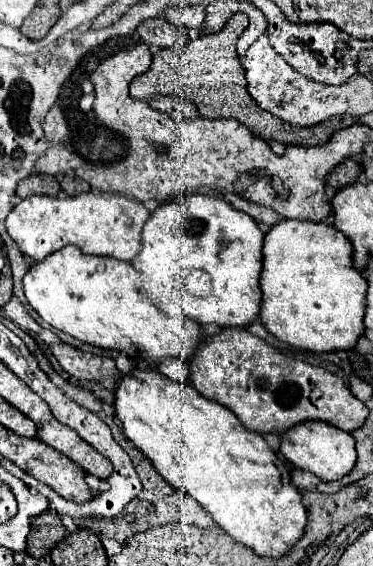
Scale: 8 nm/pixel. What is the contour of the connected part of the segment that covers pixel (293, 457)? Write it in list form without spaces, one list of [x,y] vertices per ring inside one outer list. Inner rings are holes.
[[[305,421],[305,423],[299,423],[291,429],[287,429],[285,433],[281,433],[279,451],[293,467],[311,471],[321,481],[341,479],[343,475],[347,475],[351,471],[351,467],[355,465],[355,459],[357,459],[353,435],[341,431],[339,427],[335,427],[331,423],[323,423],[323,421]]]

